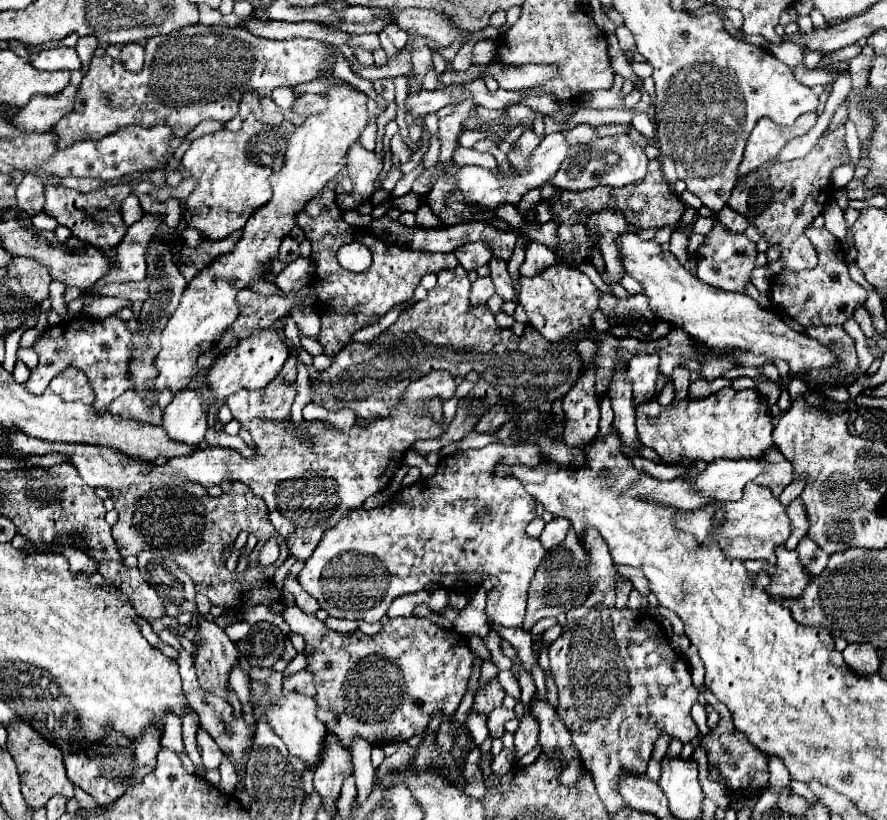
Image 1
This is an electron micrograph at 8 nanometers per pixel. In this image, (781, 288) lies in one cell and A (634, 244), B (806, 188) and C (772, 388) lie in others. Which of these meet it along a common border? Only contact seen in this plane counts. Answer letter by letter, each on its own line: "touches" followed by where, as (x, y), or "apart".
A: touches (777, 310)
B: touches (815, 250)
C: apart

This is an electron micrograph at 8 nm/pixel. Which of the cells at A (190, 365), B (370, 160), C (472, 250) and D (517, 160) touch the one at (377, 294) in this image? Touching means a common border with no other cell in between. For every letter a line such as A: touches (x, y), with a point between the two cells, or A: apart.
A: touches (306, 202)
B: touches (338, 204)
C: touches (455, 257)
D: apart

